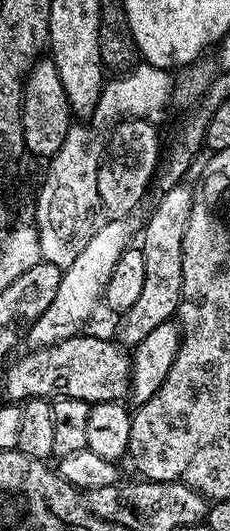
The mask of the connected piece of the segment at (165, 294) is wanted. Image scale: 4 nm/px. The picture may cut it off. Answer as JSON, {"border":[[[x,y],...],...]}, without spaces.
{"border":[[[183,183],[181,185],[177,185],[176,187],[172,187],[172,191],[161,194],[161,196],[157,198],[159,201],[155,203],[154,210],[150,213],[150,218],[146,221],[146,226],[144,226],[143,229],[141,226],[140,241],[142,237],[142,242],[140,242],[140,248],[142,250],[142,254],[144,255],[144,288],[141,295],[136,298],[136,304],[133,305],[133,307],[128,307],[128,311],[117,314],[116,321],[118,321],[118,326],[115,327],[115,334],[113,333],[113,336],[116,338],[118,344],[123,347],[133,347],[138,345],[147,337],[147,335],[149,335],[149,333],[153,331],[155,327],[160,327],[160,323],[171,320],[171,318],[177,314],[178,304],[182,298],[182,284],[184,283],[184,231],[188,231],[188,215],[192,215],[192,203],[194,202],[194,189],[191,188],[191,186],[188,186],[189,184]]]}

